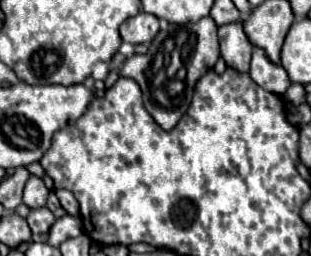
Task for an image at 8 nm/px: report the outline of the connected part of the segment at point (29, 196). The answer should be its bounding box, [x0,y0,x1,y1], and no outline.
[24,175,48,209]

